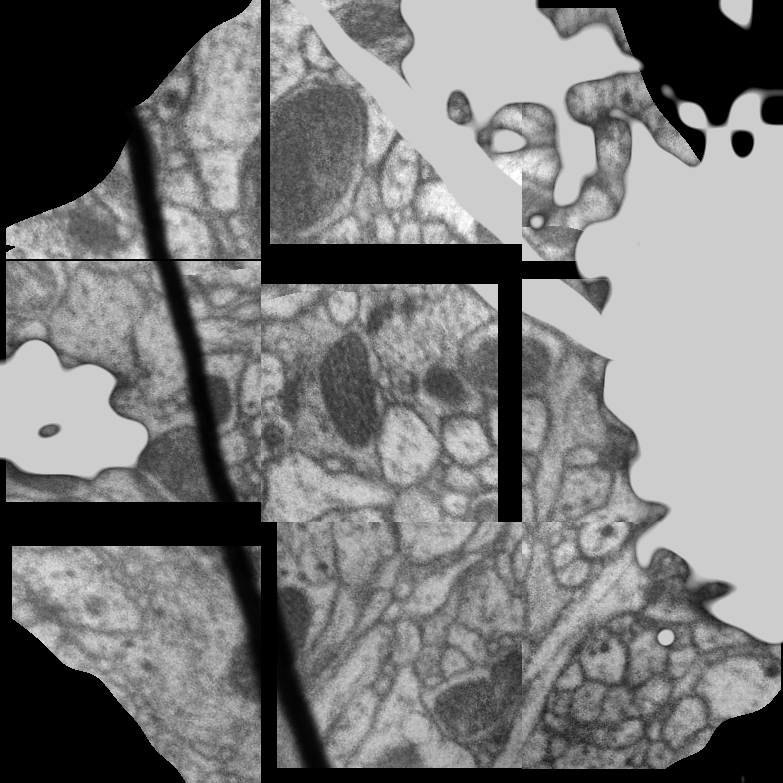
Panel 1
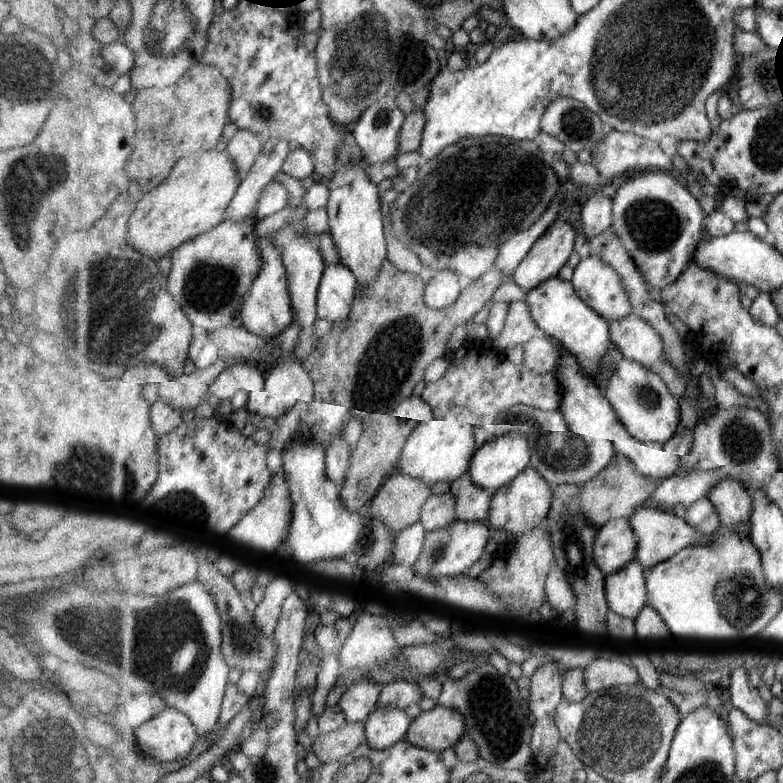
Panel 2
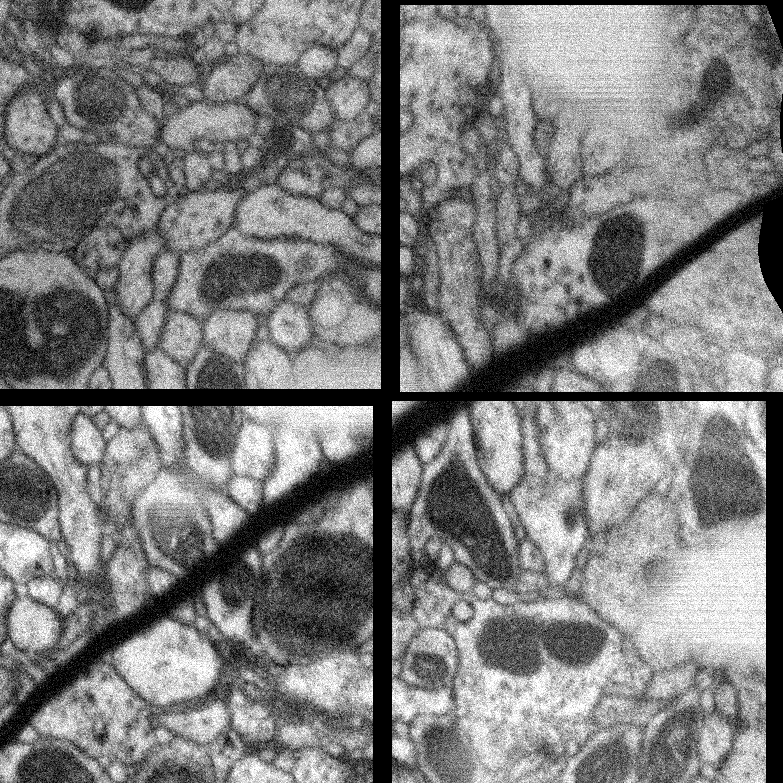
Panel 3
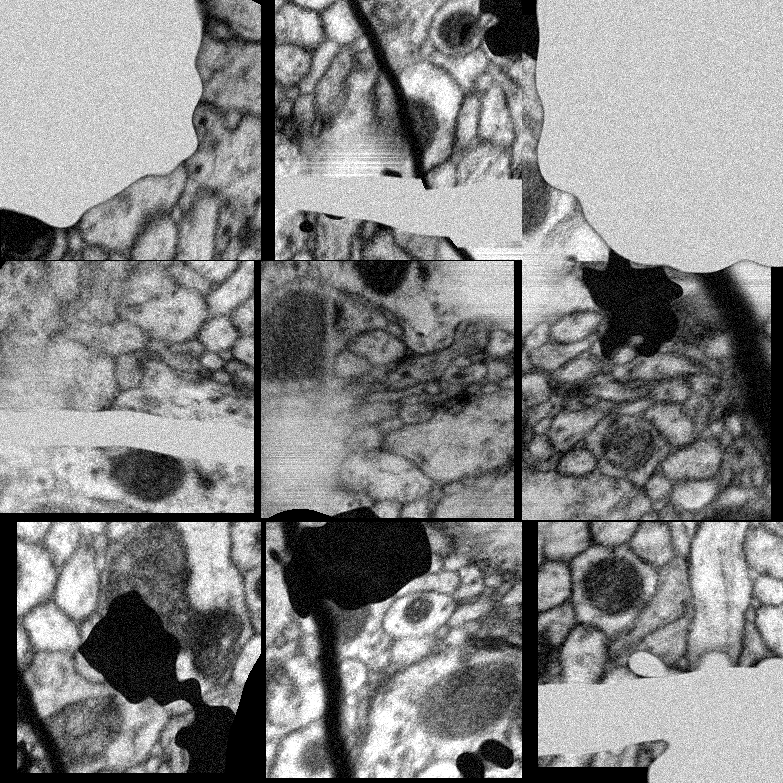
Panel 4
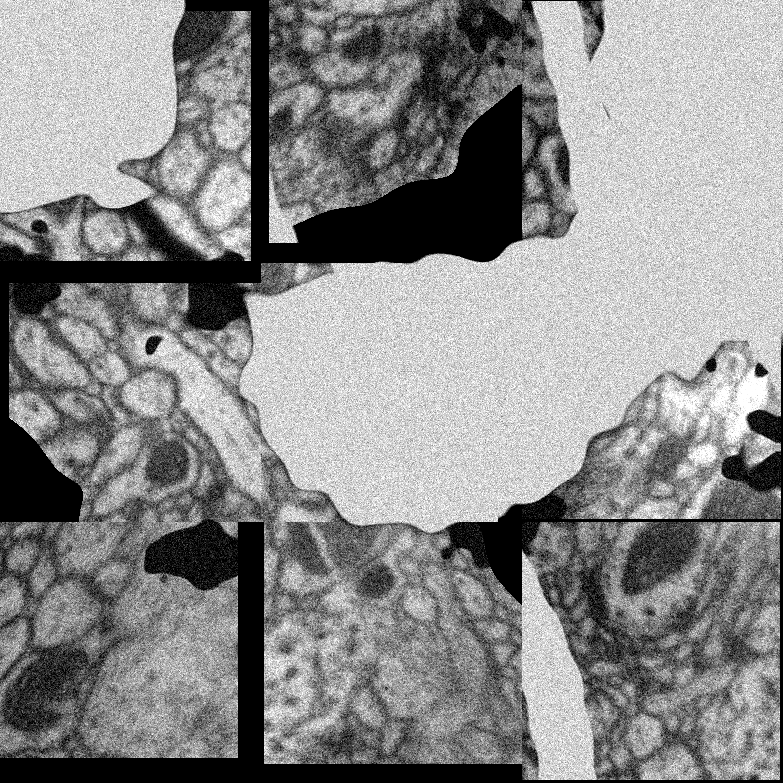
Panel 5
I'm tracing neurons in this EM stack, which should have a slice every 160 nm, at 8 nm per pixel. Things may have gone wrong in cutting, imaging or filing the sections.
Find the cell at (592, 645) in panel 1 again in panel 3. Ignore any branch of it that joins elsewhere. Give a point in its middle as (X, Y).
(316, 63)

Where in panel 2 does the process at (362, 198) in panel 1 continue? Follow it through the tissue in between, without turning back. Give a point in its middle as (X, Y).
(368, 364)

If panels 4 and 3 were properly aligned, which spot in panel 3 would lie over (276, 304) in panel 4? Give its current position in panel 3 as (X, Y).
(700, 153)

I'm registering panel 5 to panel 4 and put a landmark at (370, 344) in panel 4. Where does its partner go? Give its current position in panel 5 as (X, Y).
(272, 559)

